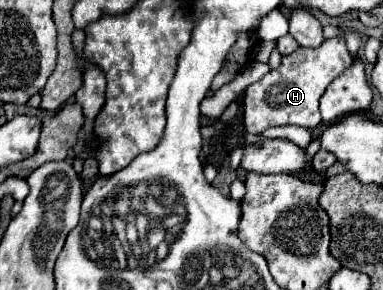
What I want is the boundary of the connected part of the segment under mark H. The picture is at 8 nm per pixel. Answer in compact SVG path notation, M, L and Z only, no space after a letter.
M341 36L325 40L319 48L297 48L295 52L283 56L279 68L265 74L261 80L253 82L245 90L243 100L243 116L245 116L245 130L251 134L261 134L271 126L305 126L315 128L321 124L319 112L319 98L323 90L347 68L355 62L355 56L347 50L345 40Z

